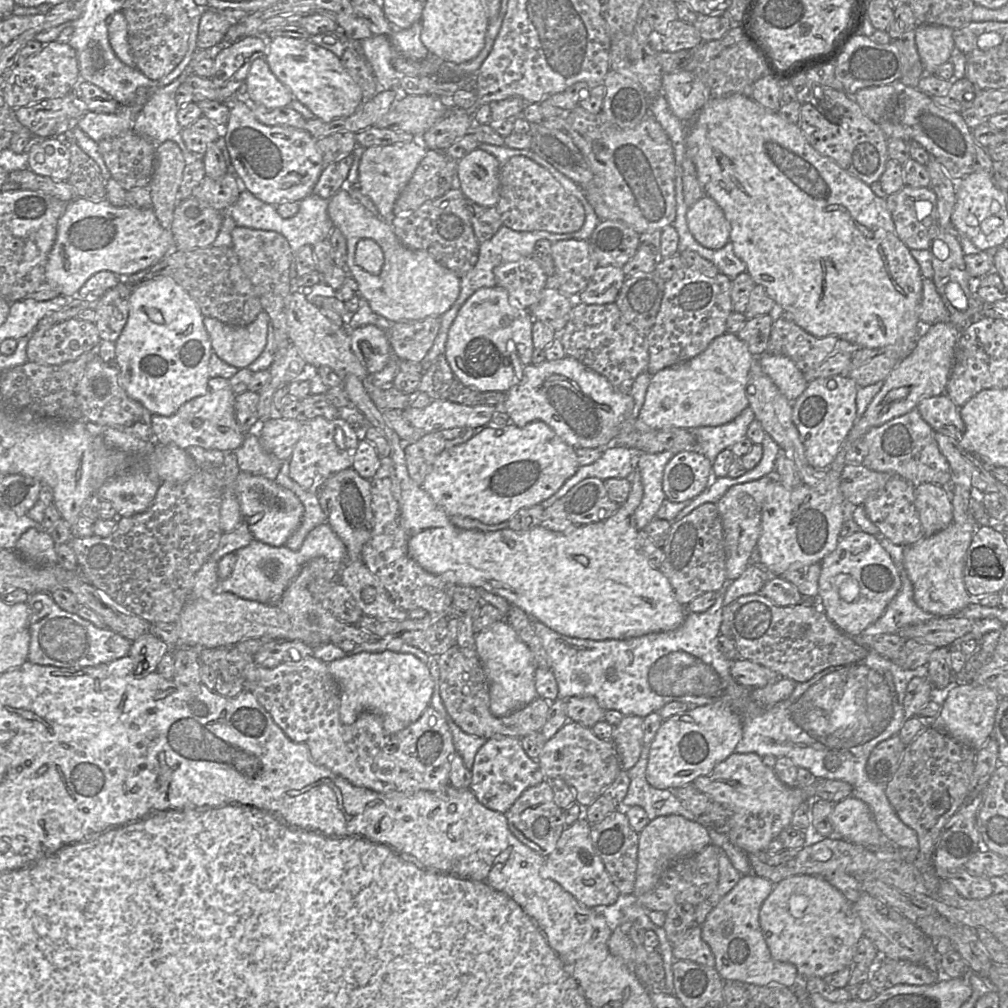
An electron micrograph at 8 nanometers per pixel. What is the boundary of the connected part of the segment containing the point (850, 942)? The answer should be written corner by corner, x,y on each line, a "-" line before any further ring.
794,875
775,884
761,906
759,920
771,956
777,961
793,964
801,979
814,976
823,979
852,966
857,944
864,936
861,919
854,912
852,903
821,876

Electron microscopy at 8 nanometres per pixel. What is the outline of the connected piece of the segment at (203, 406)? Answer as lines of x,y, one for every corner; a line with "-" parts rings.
223,377
210,378
206,392
185,404
171,416
152,415
154,441
161,445
174,444
186,450
192,446
204,449
217,449
223,452
238,449
247,433
242,432
236,419
236,395
231,389
230,380

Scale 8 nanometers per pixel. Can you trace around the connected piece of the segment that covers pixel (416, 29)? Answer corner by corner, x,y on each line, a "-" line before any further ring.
421,20
413,23
408,29
392,27
389,36
372,35
360,40
365,58
369,63
377,82
377,93
387,90
398,90
401,78
392,66
395,58
420,61
428,58
430,53
421,41

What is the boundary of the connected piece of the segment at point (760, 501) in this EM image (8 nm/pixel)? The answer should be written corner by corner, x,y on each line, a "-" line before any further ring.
768,475
758,480
734,485
716,504
723,528
728,581
736,580
750,564
751,554
756,549
761,534
761,516
767,487
774,478
774,475

